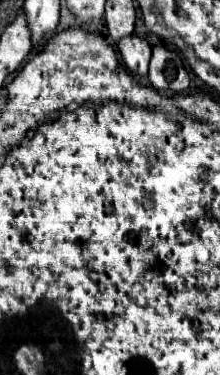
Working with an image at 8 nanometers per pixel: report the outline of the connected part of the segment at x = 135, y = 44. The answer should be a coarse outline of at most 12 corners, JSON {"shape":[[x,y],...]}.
{"shape":[[133,33],[119,41],[121,59],[133,75],[145,77],[151,45]]}

